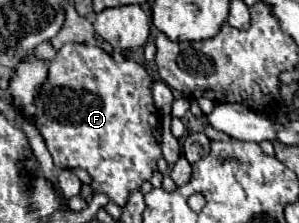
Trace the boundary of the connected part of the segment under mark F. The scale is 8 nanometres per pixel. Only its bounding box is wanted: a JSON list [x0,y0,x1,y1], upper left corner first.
[35,43,161,205]

